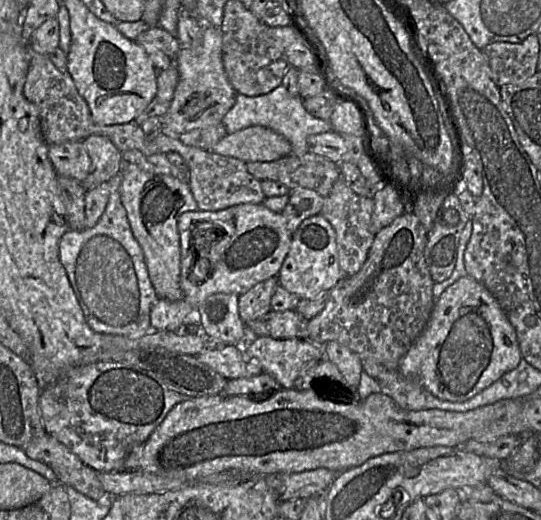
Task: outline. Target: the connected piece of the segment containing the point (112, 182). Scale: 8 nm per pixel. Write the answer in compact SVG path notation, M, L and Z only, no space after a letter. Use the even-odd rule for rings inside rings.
M120 172L107 182L109 199L95 226L79 231L68 230L61 237L59 258L89 327L96 333L136 339L151 331L150 313L159 298L150 281L143 251L132 233L127 212L121 203L119 194L121 181L122 173Z

